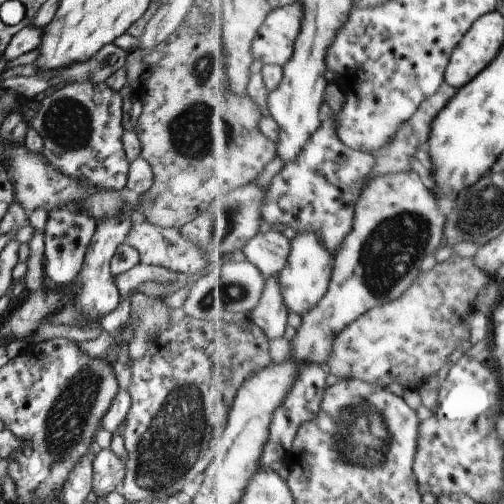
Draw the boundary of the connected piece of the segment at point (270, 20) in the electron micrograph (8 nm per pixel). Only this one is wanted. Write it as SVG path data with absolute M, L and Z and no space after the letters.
M296 1L294 4L284 8L275 8L274 12L268 16L264 26L258 32L253 53L256 60L261 60L264 65L286 66L293 59L296 51L298 38L302 34L302 28L305 26L306 6L304 2Z

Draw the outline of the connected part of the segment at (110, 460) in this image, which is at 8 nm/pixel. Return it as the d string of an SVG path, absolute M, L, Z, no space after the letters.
M109 448L97 451L93 460L92 492L106 498L114 492L126 474L126 463Z

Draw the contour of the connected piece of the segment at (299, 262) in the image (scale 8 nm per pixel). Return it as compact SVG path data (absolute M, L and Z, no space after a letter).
M298 231L296 238L291 241L292 254L288 266L280 275L280 282L288 308L304 317L304 314L314 310L329 294L337 256L326 246L326 236L322 236L322 232Z

